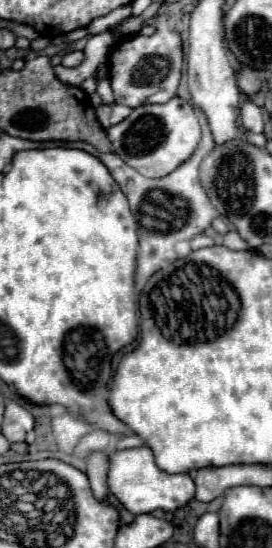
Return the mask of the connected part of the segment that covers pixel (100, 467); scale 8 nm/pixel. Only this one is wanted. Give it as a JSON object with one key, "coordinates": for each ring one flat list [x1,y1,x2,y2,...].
{"coordinates":[[91,453,87,459,87,477,91,481,91,491,97,501,105,501,109,497,107,489,107,457,105,453]]}

